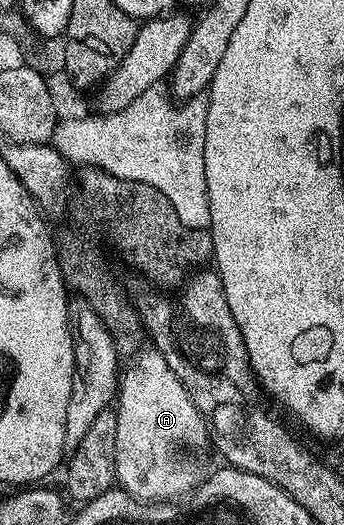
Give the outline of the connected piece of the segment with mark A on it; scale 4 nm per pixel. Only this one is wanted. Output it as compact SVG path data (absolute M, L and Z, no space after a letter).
M157 349L141 350L129 367L119 374L115 395L117 427L115 428L115 482L125 493L146 504L160 504L184 499L200 487L207 477L211 443L204 416L192 403L187 388L167 366Z

